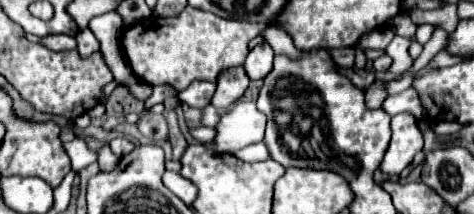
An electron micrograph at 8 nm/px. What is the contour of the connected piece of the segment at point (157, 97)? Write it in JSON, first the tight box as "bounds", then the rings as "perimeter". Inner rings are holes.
{"bounds":[145,85,178,110],"perimeter":[[[170,85],[153,86],[152,95],[145,102],[145,110],[150,110],[154,105],[163,103],[168,97],[177,97],[178,92]]]}

